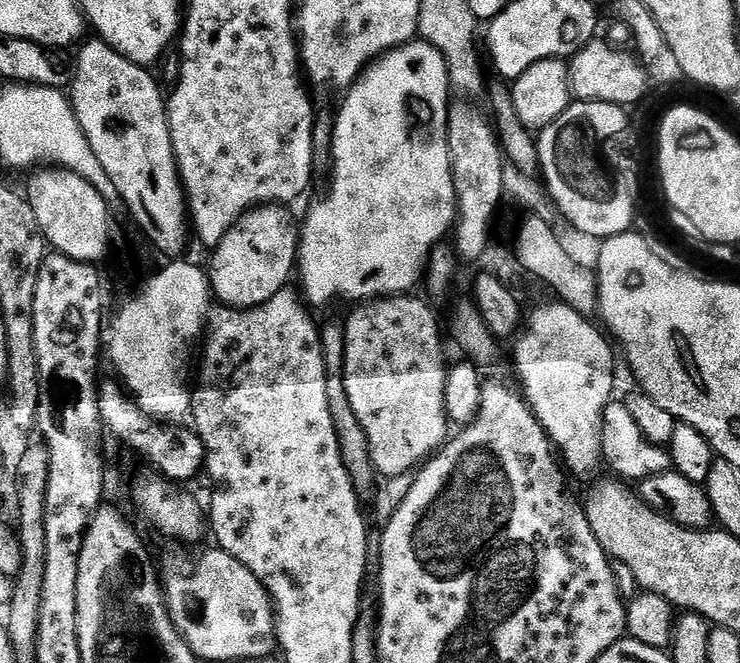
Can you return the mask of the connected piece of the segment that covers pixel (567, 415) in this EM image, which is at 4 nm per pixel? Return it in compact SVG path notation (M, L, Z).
M553 303L542 305L529 320L527 317L526 327L515 341L517 342L516 372L520 375L520 384L524 387L522 392L529 408L539 418L540 425L548 433L549 440L562 455L565 467L567 469L569 467L574 472L588 472L596 464L599 465L603 457L601 432L604 410L613 399L612 387L616 384L616 356L612 353L613 341L599 327L596 329L589 317L576 313L564 303Z

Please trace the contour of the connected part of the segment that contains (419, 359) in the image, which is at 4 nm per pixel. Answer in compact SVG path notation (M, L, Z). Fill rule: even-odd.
M412 294L373 298L361 303L344 324L346 358L344 381L350 406L366 430L370 458L381 477L402 476L419 469L449 439L450 421L446 410L449 365L444 365L444 344L440 341L440 324L436 316Z

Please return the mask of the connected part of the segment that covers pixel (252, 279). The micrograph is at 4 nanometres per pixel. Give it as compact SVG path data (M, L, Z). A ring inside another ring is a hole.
M266 204L263 206L257 206L252 209L250 212L245 212L242 219L236 223L235 226L230 229L228 233L224 235L222 238L222 242L216 245L214 251L211 253L212 256L212 272L210 268L210 288L211 291L214 293L215 299L216 296L221 305L230 307L230 308L253 308L254 306L258 306L262 302L266 302L270 298L274 298L274 294L278 294L279 292L285 291L286 285L284 284L287 282L288 279L293 279L294 276L294 269L297 267L298 264L298 253L300 250L300 229L301 225L298 223L298 220L295 220L292 217L291 207L282 205L282 204Z

